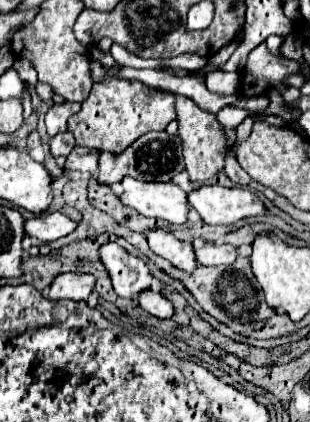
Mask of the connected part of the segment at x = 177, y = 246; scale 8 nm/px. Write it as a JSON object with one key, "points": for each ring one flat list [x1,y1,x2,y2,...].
{"points":[[150,230,146,232,150,250,162,258,166,258,172,266,184,270,184,272,192,272,196,270,198,262,194,256,194,250,188,242,180,242,172,232,168,230]]}

